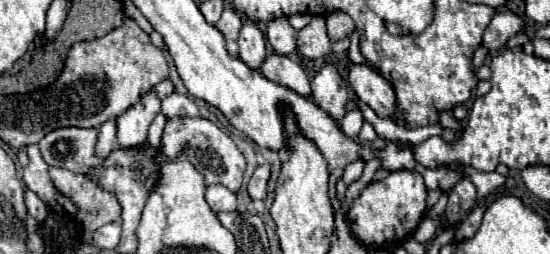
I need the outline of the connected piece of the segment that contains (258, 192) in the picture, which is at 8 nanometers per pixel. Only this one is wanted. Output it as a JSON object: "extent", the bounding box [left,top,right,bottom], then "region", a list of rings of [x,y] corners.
{"extent":[248,164,270,200],"region":[[[262,164],[254,170],[254,174],[248,182],[248,194],[252,200],[264,200],[266,198],[268,178],[270,178],[270,164]]]}

